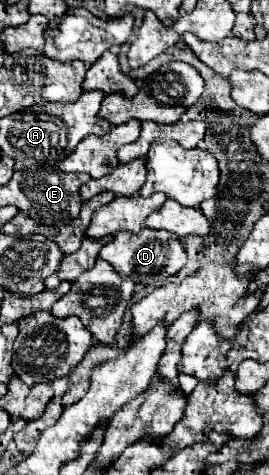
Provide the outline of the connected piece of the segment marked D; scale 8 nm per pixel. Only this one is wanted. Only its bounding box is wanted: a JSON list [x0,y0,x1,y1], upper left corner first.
[101,229,187,285]

